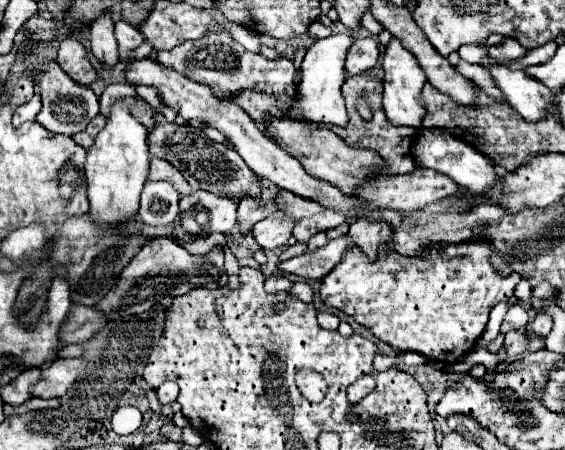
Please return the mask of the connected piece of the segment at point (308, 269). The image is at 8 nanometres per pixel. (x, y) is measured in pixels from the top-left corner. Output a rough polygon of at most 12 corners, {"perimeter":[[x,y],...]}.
{"perimeter":[[351,237],[277,265],[303,279],[323,279],[339,261]]}

